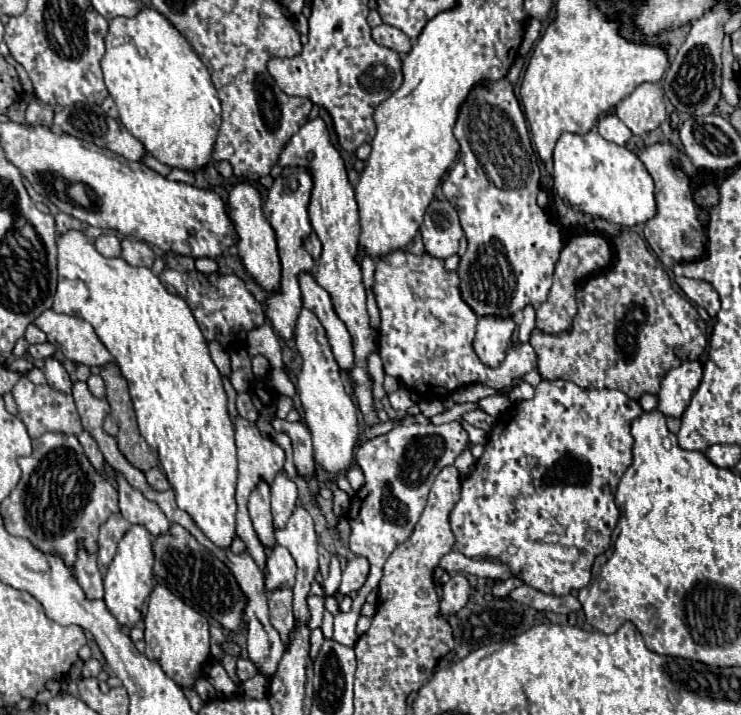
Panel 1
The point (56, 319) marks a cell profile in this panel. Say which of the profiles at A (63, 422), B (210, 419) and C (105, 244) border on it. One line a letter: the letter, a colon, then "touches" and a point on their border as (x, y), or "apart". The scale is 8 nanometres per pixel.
A: apart
B: touches (92, 327)
C: apart

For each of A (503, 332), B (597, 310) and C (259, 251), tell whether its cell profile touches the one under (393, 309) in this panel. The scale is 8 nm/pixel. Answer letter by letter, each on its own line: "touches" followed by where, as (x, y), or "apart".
A: touches (479, 357)
B: touches (534, 353)
C: apart

